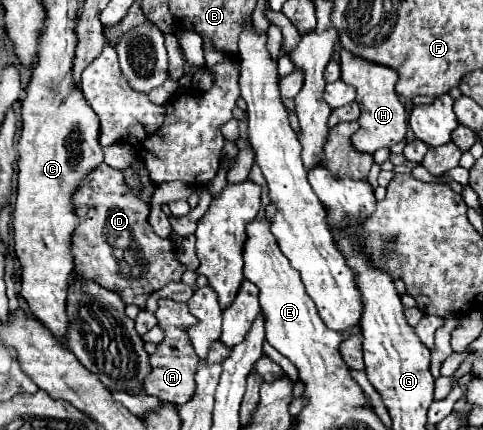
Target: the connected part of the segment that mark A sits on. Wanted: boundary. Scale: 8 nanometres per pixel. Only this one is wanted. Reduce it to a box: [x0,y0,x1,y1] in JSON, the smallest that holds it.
[144,298,200,406]

